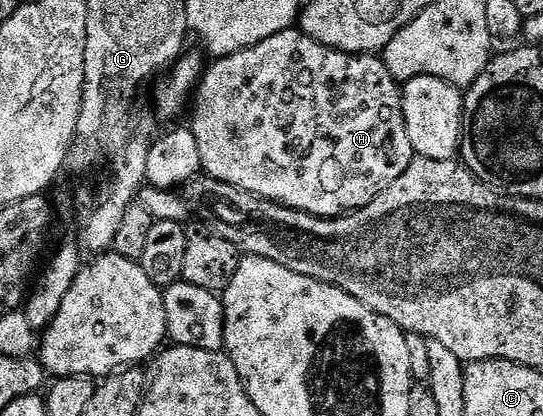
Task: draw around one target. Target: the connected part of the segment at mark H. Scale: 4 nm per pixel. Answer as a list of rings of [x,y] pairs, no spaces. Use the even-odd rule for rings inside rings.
[[[292,28],[277,32],[277,36],[269,36],[269,40],[261,40],[261,44],[250,46],[241,52],[216,57],[212,62],[215,63],[212,66],[210,63],[204,69],[203,77],[195,88],[193,105],[189,110],[189,128],[193,136],[197,136],[197,148],[201,148],[203,170],[215,182],[223,182],[226,186],[253,194],[256,198],[266,198],[268,202],[279,202],[282,206],[292,206],[295,210],[304,210],[322,218],[338,218],[341,214],[360,210],[362,206],[381,196],[381,192],[385,192],[385,188],[389,188],[389,184],[393,184],[393,180],[397,180],[397,176],[401,176],[401,172],[405,172],[405,168],[409,168],[409,164],[417,157],[409,140],[409,132],[406,131],[400,83],[395,81],[382,57],[375,54],[347,54],[344,50],[334,50],[313,40],[302,30]]]

